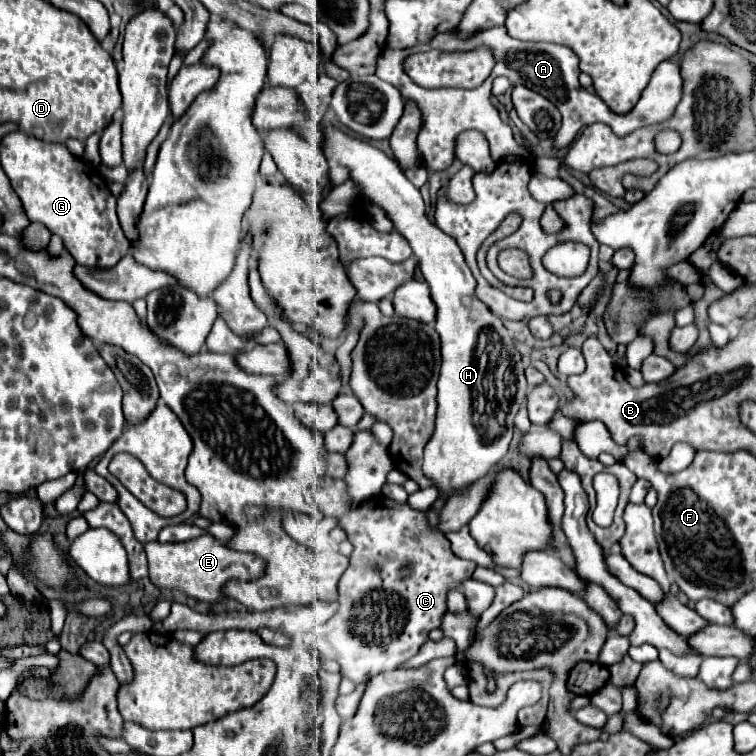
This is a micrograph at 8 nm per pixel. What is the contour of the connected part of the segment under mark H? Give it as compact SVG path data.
M328 128L324 132L324 138L326 138L324 142L326 158L336 160L338 164L346 166L350 170L350 180L362 186L362 196L378 204L394 222L394 228L410 242L414 256L420 260L420 270L430 286L432 300L438 306L436 330L442 340L442 370L440 370L440 380L438 380L436 430L424 448L424 474L434 480L434 486L444 492L444 498L450 498L454 490L476 482L476 478L482 478L484 474L488 474L506 456L508 444L512 440L514 416L520 410L522 402L526 400L526 392L528 392L522 356L514 344L514 338L502 324L502 320L496 314L492 314L492 310L488 310L488 306L480 302L480 298L476 298L474 294L476 280L472 272L468 270L458 244L454 242L454 238L440 232L438 226L434 226L426 218L420 190L404 176L404 170L378 148L370 146L368 142L360 138L346 136L344 132L336 128Z

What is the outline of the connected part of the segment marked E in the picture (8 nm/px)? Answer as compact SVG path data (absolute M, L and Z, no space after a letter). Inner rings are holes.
M204 534L200 538L180 542L180 544L160 544L148 542L144 546L148 556L150 580L162 590L180 590L196 600L214 604L222 602L222 588L230 580L256 580L264 574L264 560L260 556L238 552L228 548L224 542L216 540L212 534Z

